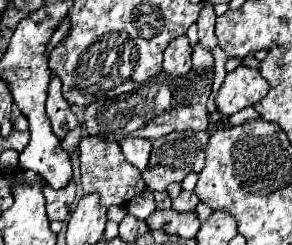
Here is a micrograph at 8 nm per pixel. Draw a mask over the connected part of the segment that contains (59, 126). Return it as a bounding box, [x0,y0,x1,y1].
[46,75,78,139]

